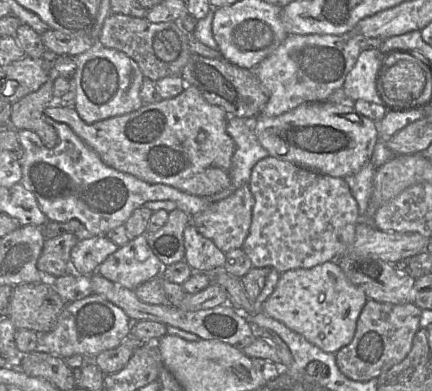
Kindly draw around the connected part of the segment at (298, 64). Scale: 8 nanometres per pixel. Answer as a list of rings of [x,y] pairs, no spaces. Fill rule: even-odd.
[[[350,31],[348,33],[345,33],[343,35],[288,35],[286,39],[282,42],[282,44],[267,58],[265,58],[262,62],[260,62],[253,70],[260,80],[263,87],[268,92],[268,102],[263,108],[262,112],[258,116],[264,116],[264,117],[277,117],[280,116],[286,112],[289,112],[303,104],[306,103],[315,103],[315,102],[325,102],[329,99],[329,97],[337,90],[342,89],[346,76],[348,73],[352,70],[354,67],[360,53],[364,50],[363,49],[363,40],[364,36],[361,34],[358,34],[355,31]]]

